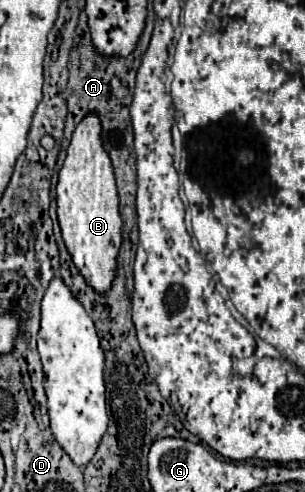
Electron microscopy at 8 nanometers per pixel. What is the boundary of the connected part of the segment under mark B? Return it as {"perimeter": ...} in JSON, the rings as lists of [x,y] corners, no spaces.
{"perimeter":[[[88,115],[74,131],[68,157],[58,175],[56,187],[58,223],[66,249],[86,283],[104,295],[116,279],[116,257],[122,245],[122,219],[118,213],[118,193],[110,157],[100,143],[100,119]]]}

